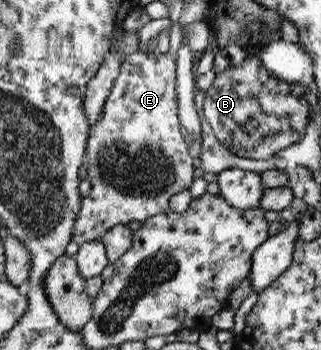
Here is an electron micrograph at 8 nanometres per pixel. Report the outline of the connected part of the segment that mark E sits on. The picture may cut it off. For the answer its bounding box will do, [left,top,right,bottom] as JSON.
[72,50,193,245]

